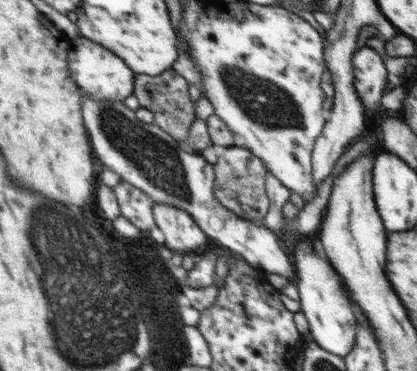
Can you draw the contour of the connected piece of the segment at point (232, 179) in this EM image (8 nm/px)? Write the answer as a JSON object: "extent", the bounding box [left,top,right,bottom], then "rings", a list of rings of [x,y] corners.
{"extent":[213,146,270,224],"rings":[[[231,146],[226,148],[224,155],[217,157],[213,165],[216,181],[214,182],[214,196],[217,201],[233,211],[238,217],[261,224],[268,213],[270,199],[266,195],[266,173],[264,163],[252,154],[248,148]]]}

